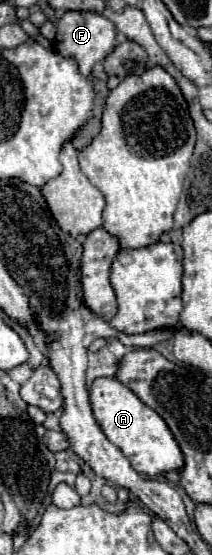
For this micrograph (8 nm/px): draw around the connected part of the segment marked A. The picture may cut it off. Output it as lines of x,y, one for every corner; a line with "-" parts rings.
114,377
96,379
90,389
90,403
94,417
106,433
106,437
118,449
122,449
122,453
130,459
132,467
138,473
158,477
168,471
180,471
184,467
184,455
166,421
154,409
144,405
124,383
120,383

